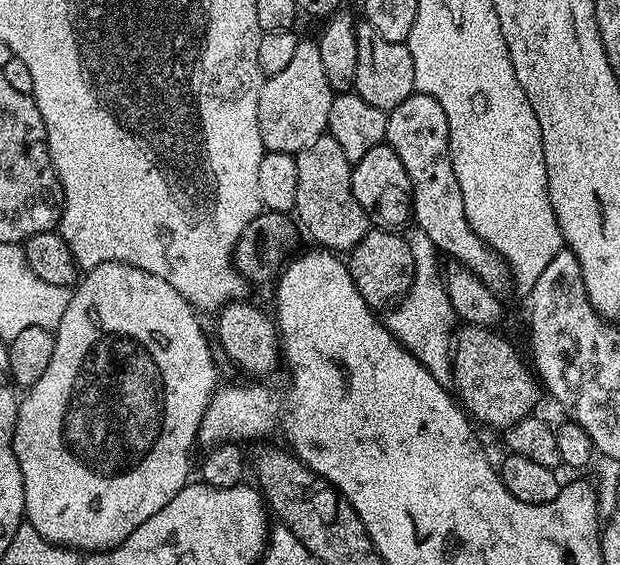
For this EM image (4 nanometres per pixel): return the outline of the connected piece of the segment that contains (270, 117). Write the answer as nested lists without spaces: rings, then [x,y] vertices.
[[[299,40],[296,52],[284,66],[284,71],[271,73],[265,80],[258,91],[258,122],[263,150],[297,155],[301,149],[326,133],[328,111],[335,95],[324,75],[324,62],[317,40]]]

